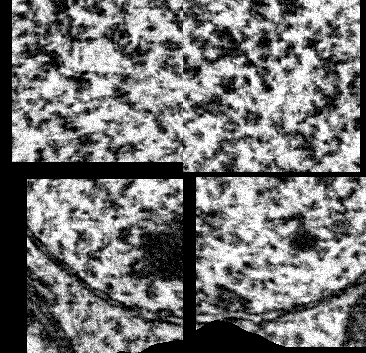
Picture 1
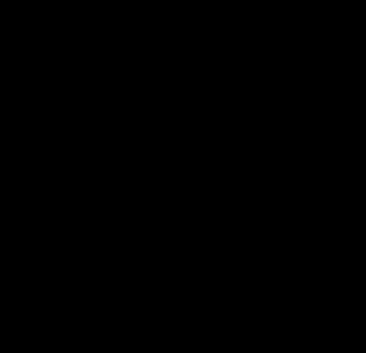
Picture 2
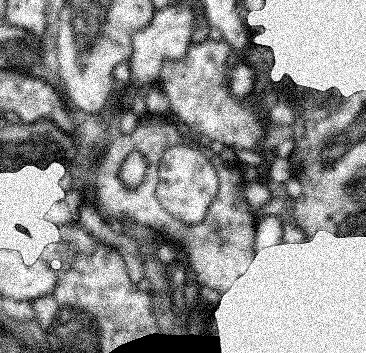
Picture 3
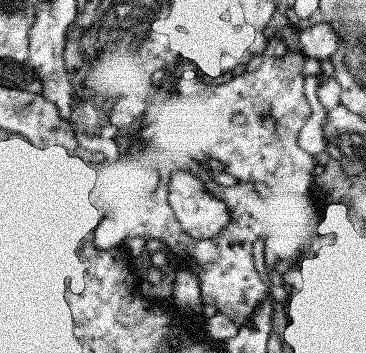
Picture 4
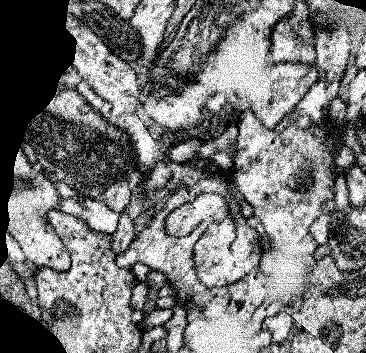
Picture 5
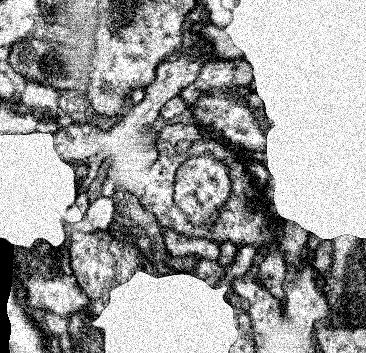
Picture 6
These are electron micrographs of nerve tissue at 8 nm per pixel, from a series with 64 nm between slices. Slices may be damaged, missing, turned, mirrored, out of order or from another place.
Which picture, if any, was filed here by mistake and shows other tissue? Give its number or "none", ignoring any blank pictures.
1

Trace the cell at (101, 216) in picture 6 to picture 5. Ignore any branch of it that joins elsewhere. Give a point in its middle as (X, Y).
(97, 216)

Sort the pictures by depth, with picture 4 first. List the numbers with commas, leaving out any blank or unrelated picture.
4, 5, 3, 6

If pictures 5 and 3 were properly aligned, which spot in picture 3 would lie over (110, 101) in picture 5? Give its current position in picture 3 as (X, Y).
(12, 107)

